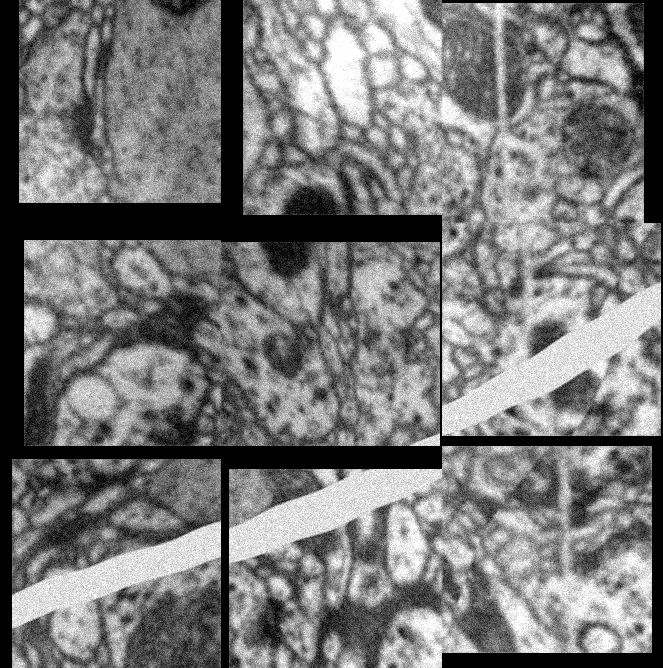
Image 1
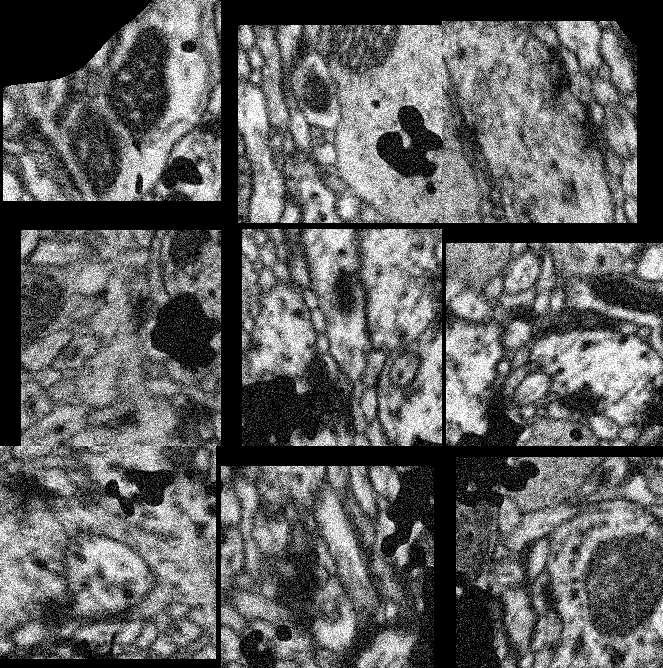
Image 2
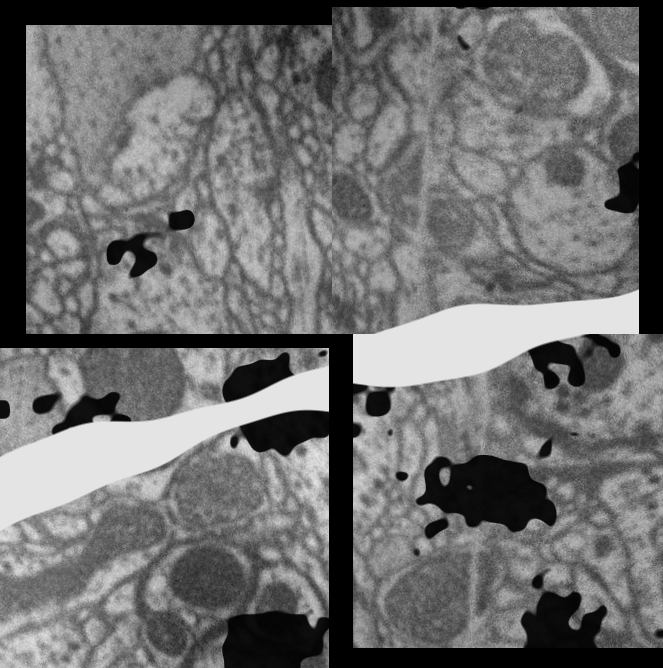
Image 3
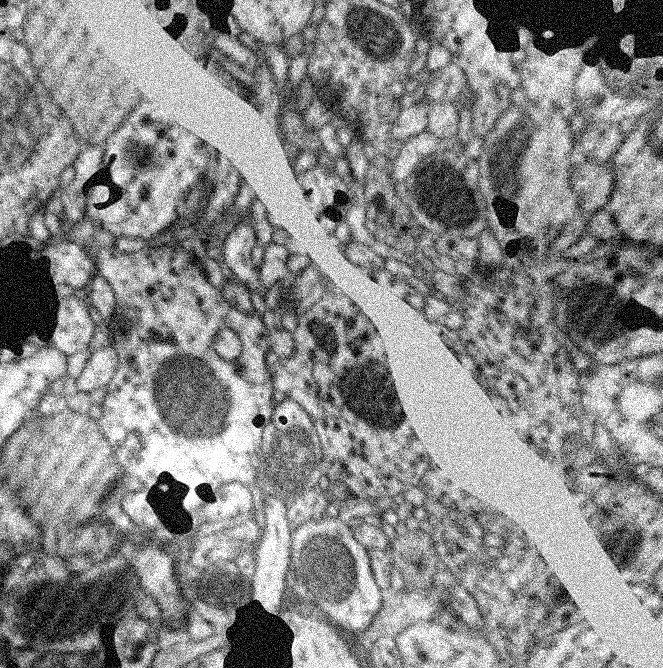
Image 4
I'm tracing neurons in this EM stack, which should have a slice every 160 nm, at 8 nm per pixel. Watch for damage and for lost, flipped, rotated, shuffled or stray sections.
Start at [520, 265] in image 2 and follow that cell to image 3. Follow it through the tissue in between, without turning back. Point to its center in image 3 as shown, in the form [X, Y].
[163, 126]

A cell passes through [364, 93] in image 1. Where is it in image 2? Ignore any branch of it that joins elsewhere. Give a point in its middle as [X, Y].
[266, 205]

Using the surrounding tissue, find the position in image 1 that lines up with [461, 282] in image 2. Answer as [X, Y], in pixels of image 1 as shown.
[207, 262]

